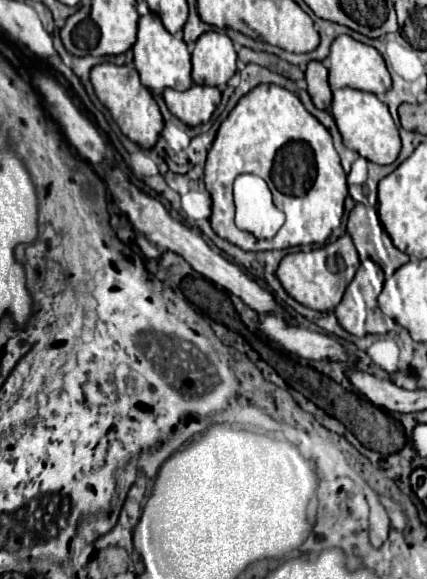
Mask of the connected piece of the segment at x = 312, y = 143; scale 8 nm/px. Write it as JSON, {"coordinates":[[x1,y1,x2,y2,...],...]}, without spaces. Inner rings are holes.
{"coordinates":[[260,84,260,88,248,92,248,96,244,96,244,100,240,100,230,116,222,122,207,155,204,183,212,196,212,230,220,238,250,252,284,250,302,244,324,244,332,230,336,230,342,222,344,198,348,194,346,173,342,170,338,152,334,150,330,132,302,106,296,94,276,84],[246,172,268,182,270,190,276,192,276,206,286,214,284,226,270,240,258,240,234,226,232,182,236,176]]}

